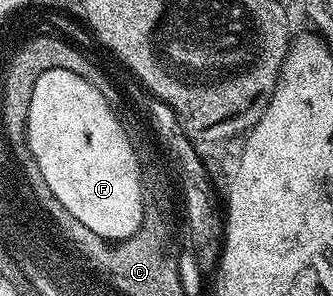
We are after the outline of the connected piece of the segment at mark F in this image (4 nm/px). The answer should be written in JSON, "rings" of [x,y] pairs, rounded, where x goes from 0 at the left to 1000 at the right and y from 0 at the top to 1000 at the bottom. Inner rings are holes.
{"rings":[[[219,230],[132,236],[90,301],[78,456],[93,524],[168,672],[180,672],[180,686],[240,740],[264,780],[288,780],[288,794],[315,814],[384,807],[423,760],[426,588],[378,432],[336,361],[324,361],[312,321],[300,321],[276,280],[228,253]]]}

